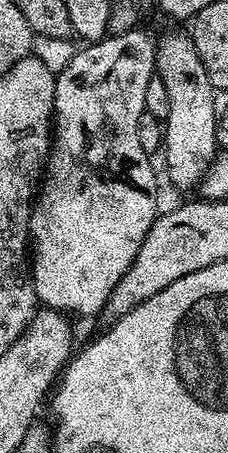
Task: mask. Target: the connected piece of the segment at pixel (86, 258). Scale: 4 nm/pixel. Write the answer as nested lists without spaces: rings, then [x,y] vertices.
[[[132,29],[125,33],[103,37],[101,41],[85,44],[83,47],[77,48],[75,60],[56,73],[56,90],[54,91],[54,107],[52,108],[54,132],[50,137],[50,160],[47,162],[46,172],[42,177],[42,195],[35,198],[32,218],[28,224],[30,276],[32,286],[36,289],[36,300],[43,308],[54,309],[58,313],[71,315],[73,318],[92,317],[95,313],[97,315],[103,314],[108,297],[114,291],[114,287],[118,287],[122,275],[126,275],[130,263],[134,263],[135,253],[142,247],[150,227],[155,223],[158,216],[158,208],[156,209],[156,173],[152,170],[153,158],[146,151],[142,151],[142,142],[138,139],[138,123],[144,114],[146,83],[150,83],[150,79],[156,72],[157,38],[155,36],[136,37],[137,35],[137,30]]]

